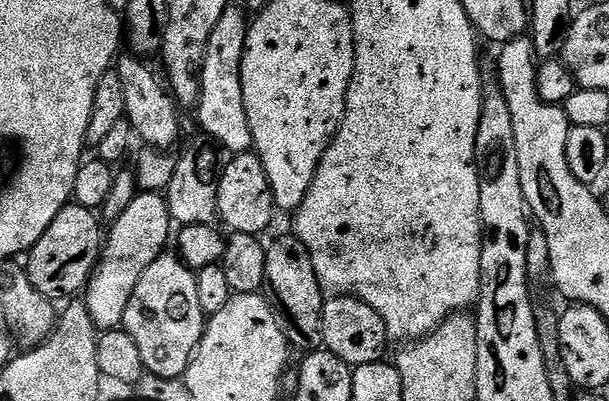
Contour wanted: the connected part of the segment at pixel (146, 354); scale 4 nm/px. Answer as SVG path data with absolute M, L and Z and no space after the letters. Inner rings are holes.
M163 253L159 259L152 261L140 277L140 285L132 293L132 301L128 301L128 309L124 313L122 327L136 341L136 349L140 349L142 366L151 376L160 379L182 379L186 374L194 352L198 350L198 342L202 340L202 332L206 329L208 317L200 309L200 297L196 293L196 274L191 271L177 254Z

